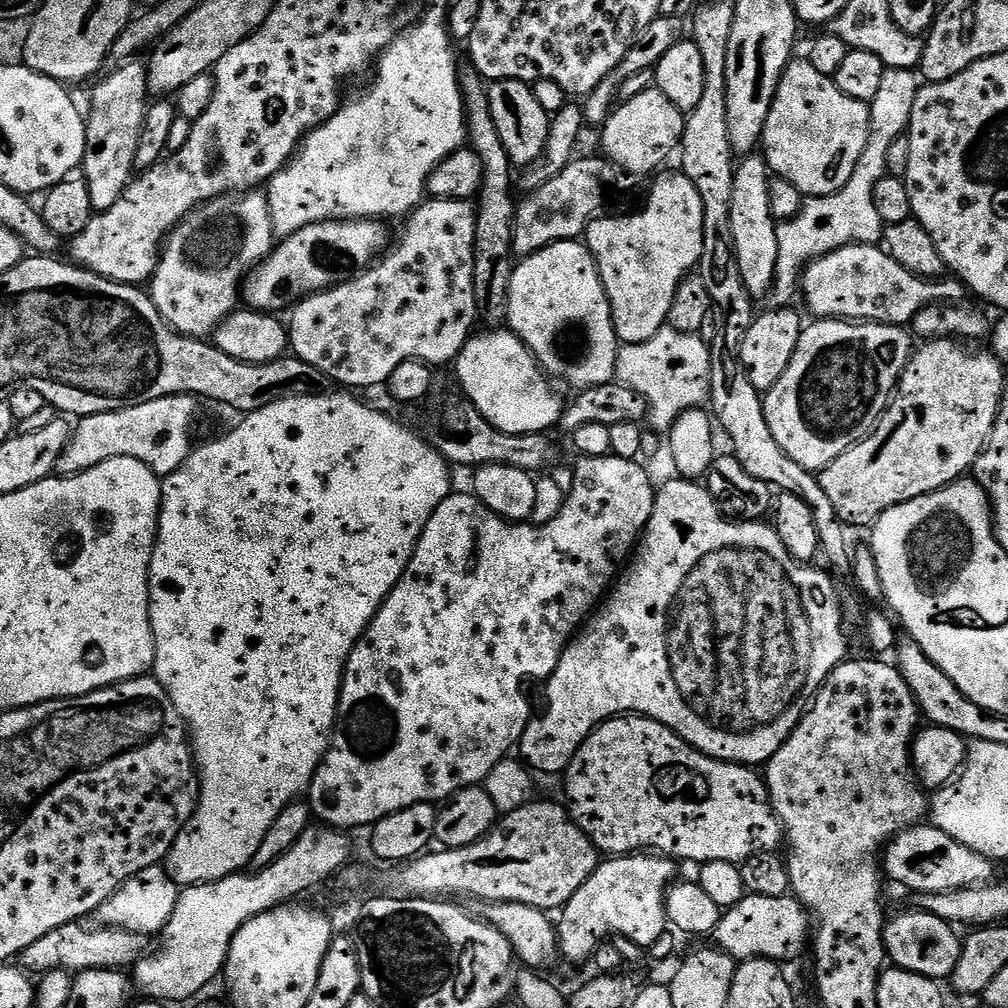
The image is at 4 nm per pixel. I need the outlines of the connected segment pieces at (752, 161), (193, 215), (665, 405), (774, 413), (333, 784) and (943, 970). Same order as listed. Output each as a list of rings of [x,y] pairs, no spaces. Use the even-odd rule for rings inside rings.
[[[760,154],[743,157],[734,168],[730,230],[740,277],[752,298],[767,297],[777,283],[776,267],[782,264],[782,237],[776,232],[777,223],[770,214],[770,169],[767,160]]]
[[[263,191],[219,196],[205,200],[168,233],[150,281],[150,295],[158,314],[168,327],[182,336],[211,337],[216,327],[238,308],[238,285],[253,268],[267,260],[274,247],[270,206]]]
[[[663,327],[646,342],[623,345],[616,354],[616,380],[630,390],[634,390],[648,404],[647,423],[652,423],[662,434],[667,433],[682,413],[699,409],[709,403],[710,366],[712,365],[712,349],[707,343],[700,341],[699,335],[682,334],[670,327]]]
[[[817,319],[803,329],[798,338],[798,346],[794,350],[794,358],[790,358],[790,366],[786,366],[786,374],[778,378],[776,385],[763,397],[766,422],[770,426],[770,434],[774,434],[774,442],[782,446],[782,450],[798,466],[807,472],[816,474],[834,458],[838,458],[850,446],[867,438],[875,428],[884,409],[888,407],[900,383],[900,375],[912,358],[914,343],[907,336],[903,327],[895,324],[873,324],[871,322],[849,322],[847,320]]]
[[[611,454],[598,458],[586,456],[577,461],[577,464],[574,464],[572,491],[567,493],[558,518],[539,527],[528,522],[509,522],[501,516],[495,516],[475,494],[468,490],[453,491],[438,505],[434,514],[430,514],[430,522],[426,522],[418,538],[416,549],[403,578],[384,599],[384,604],[377,610],[376,617],[368,624],[368,628],[344,664],[344,679],[340,682],[340,701],[336,707],[336,724],[332,728],[332,740],[328,743],[328,753],[316,768],[312,785],[308,787],[306,793],[312,815],[321,825],[337,830],[364,827],[367,829],[403,808],[415,804],[443,802],[458,790],[483,785],[494,770],[494,766],[502,763],[511,753],[508,751],[511,748],[513,751],[519,745],[522,734],[534,715],[532,704],[528,701],[528,691],[531,690],[532,683],[535,680],[547,681],[558,666],[560,655],[568,647],[574,633],[605,599],[622,565],[633,555],[644,529],[648,527],[656,501],[657,489],[654,484],[652,488],[652,480],[640,462],[618,458]]]
[[[923,910],[904,912],[887,921],[884,926],[884,951],[887,959],[897,968],[904,968],[914,974],[928,976],[940,982],[951,977],[958,966],[962,947],[961,937],[956,937],[957,929],[948,921]]]

